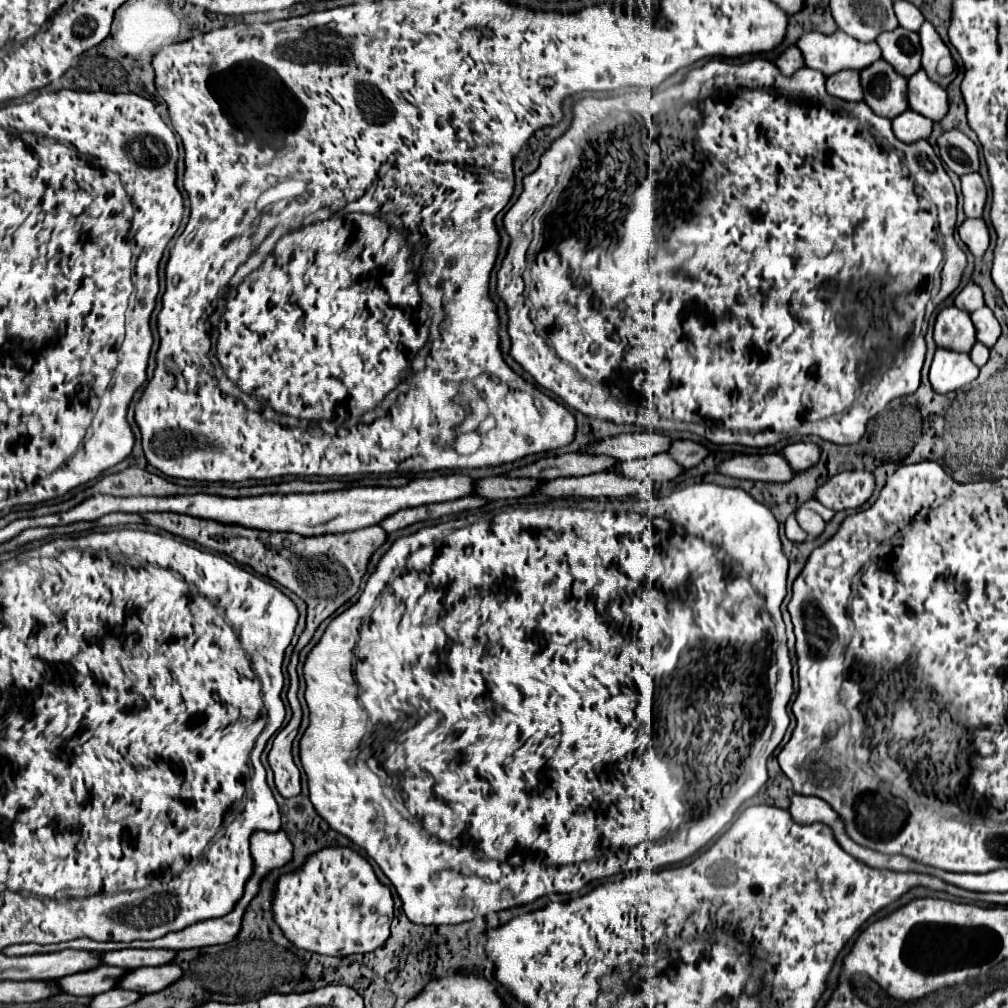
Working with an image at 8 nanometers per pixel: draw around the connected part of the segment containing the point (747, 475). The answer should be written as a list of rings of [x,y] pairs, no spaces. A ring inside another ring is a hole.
[[[779,453],[733,455],[729,459],[719,461],[717,473],[735,479],[753,479],[767,483],[783,483],[795,475]]]

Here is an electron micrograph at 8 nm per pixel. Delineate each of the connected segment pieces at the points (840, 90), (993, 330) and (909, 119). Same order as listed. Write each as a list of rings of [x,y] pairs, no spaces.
[[[839,71],[827,77],[827,93],[845,101],[863,101],[863,91],[857,71]]]
[[[981,307],[971,313],[971,319],[977,329],[977,341],[981,341],[987,347],[993,347],[1001,335],[1001,327],[999,327],[993,311],[989,307]]]
[[[907,109],[893,119],[893,133],[897,135],[897,139],[911,143],[913,139],[927,139],[931,133],[931,125],[933,121]]]

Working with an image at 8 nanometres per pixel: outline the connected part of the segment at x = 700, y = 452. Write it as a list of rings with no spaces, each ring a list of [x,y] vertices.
[[[675,439],[668,453],[679,465],[689,469],[696,466],[709,453],[709,449],[700,442]]]

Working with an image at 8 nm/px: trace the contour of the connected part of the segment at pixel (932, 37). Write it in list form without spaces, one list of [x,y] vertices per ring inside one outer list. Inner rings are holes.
[[[923,23],[919,29],[919,37],[921,37],[921,49],[923,49],[923,57],[921,57],[921,65],[927,71],[927,75],[939,83],[941,87],[949,85],[949,77],[943,77],[937,73],[937,63],[941,57],[949,57],[949,49],[945,47],[945,43],[941,41],[939,33],[935,31],[935,27],[931,23]]]

